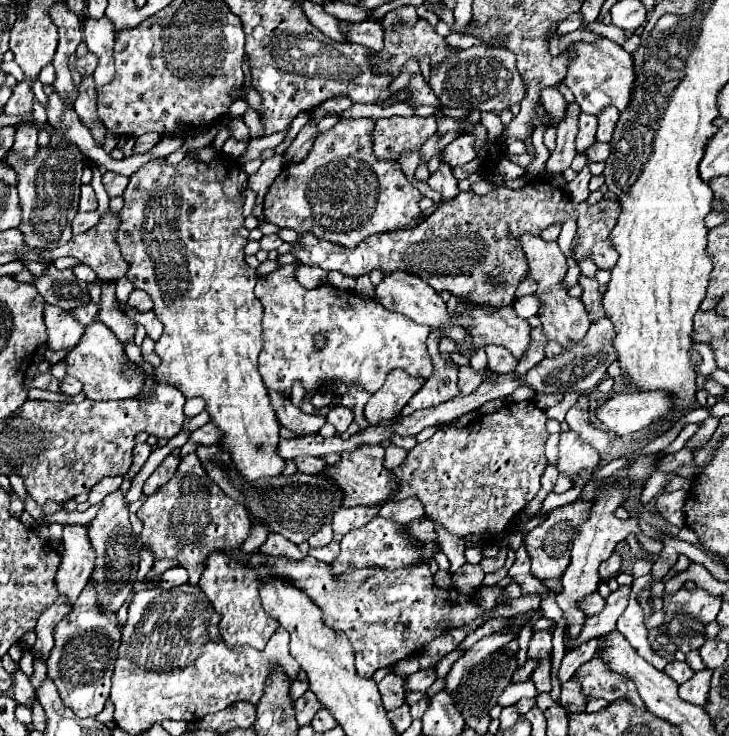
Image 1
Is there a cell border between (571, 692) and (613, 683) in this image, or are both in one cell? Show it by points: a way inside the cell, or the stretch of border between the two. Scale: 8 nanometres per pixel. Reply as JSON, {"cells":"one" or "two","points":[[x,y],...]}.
{"cells":"two","points":[[575,675],[581,681],[583,692],[587,696],[590,696],[590,698]]}

